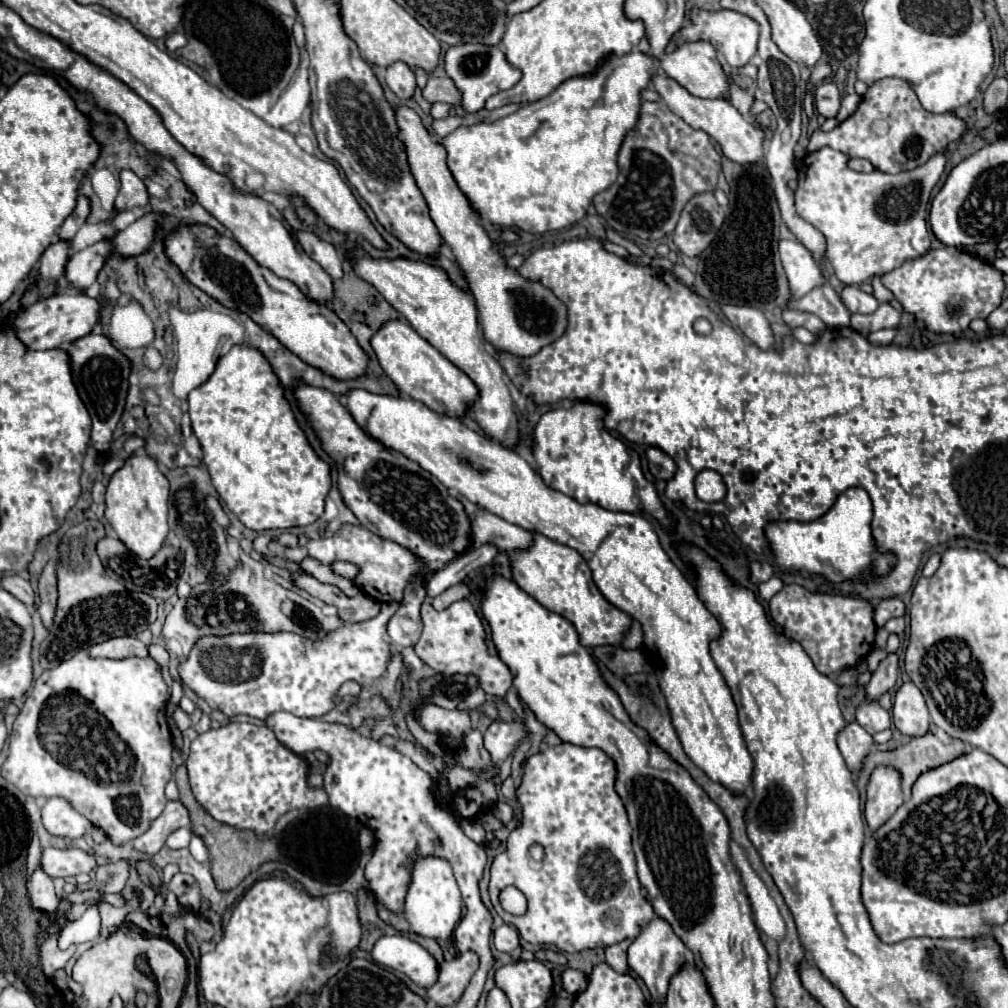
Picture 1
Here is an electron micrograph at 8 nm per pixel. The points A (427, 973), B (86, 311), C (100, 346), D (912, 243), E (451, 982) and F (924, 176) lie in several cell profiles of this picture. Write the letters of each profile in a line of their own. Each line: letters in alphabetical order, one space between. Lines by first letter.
A
B
C
D F
E

